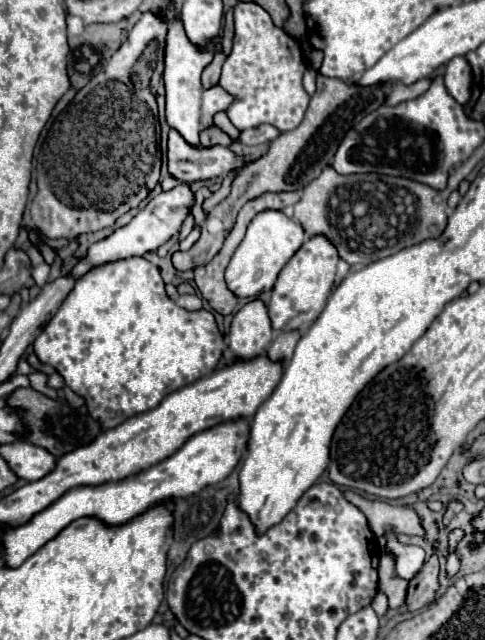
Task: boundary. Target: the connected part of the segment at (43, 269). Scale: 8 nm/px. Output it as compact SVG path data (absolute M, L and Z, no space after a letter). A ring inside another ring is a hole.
M42 262L40 266L34 266L32 268L32 280L38 284L38 286L44 286L46 284L46 278L50 274L50 266L46 262Z

